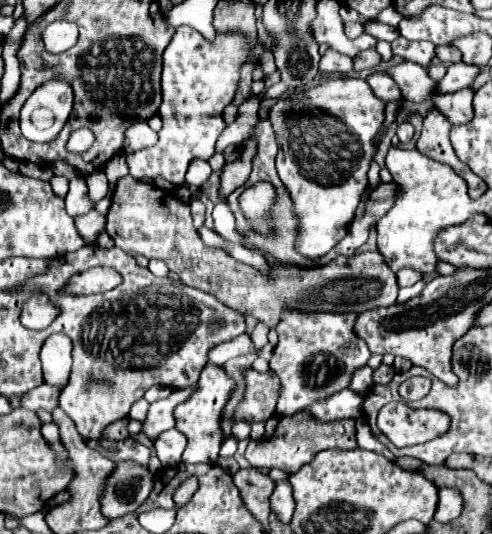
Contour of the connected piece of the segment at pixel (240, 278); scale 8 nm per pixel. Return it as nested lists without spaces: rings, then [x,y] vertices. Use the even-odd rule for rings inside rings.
[[[124,176],[116,182],[112,194],[112,206],[106,216],[106,232],[118,248],[128,254],[144,254],[146,258],[160,258],[170,270],[174,270],[184,284],[204,290],[216,296],[222,304],[240,314],[252,314],[266,328],[276,328],[286,308],[298,312],[364,312],[378,306],[390,306],[396,302],[398,284],[396,274],[386,268],[386,262],[378,252],[362,252],[350,258],[338,256],[330,264],[298,268],[298,266],[272,266],[272,278],[266,278],[260,270],[242,264],[222,250],[206,248],[200,242],[198,232],[192,226],[188,204],[174,198],[172,192],[150,188],[150,184],[138,184],[136,178]],[[304,274],[350,274],[322,284],[314,292],[304,290]]]

